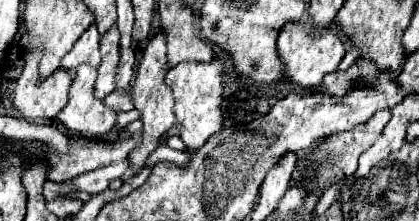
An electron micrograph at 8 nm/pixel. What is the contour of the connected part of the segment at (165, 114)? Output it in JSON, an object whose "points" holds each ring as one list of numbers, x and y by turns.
{"points":[[153,19,152,27,156,28,156,35,148,41,144,53,142,53,142,59,140,59,140,65,138,65,138,75,136,75,136,81,134,81,134,91,132,91,132,101,136,105,136,109,142,113,142,123,144,123,144,131,142,131,142,145,138,145,132,153,130,153,130,169,122,175,124,181,128,181,134,173,138,173,142,167,144,167,144,161,148,159,148,155,158,147,160,143,160,137,176,123,176,117,174,117,174,111,172,111,172,89,164,83,164,75,168,71,168,59,166,59,166,35,164,31,160,30,159,19]]}

